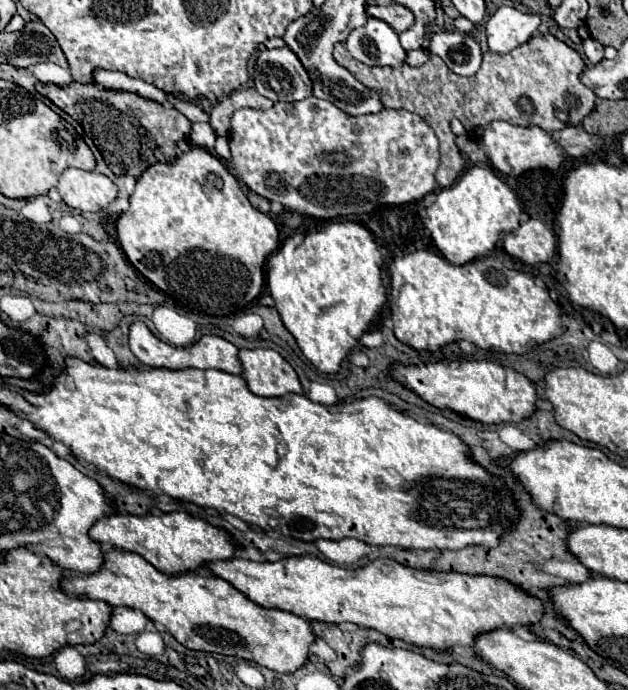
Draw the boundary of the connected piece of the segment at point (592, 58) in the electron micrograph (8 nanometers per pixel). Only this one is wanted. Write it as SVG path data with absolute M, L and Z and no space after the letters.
M586 39L584 41L584 53L586 53L590 63L600 63L604 59L604 45L600 45L594 39Z

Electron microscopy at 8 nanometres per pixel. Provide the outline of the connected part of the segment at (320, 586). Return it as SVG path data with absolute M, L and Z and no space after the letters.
M312 555L284 557L280 561L250 561L242 557L232 557L226 561L206 563L212 575L228 581L232 587L242 591L248 599L266 609L282 609L290 611L304 619L328 621L328 623L356 623L370 629L376 629L388 637L396 637L414 645L424 645L432 649L446 651L452 645L472 645L472 637L480 633L480 629L500 629L500 627L516 627L540 621L544 611L542 603L536 597L526 595L516 585L508 585L508 581L500 581L496 577L472 577L462 573L436 573L424 569L404 567L392 559L374 559L364 567L350 569L332 565Z

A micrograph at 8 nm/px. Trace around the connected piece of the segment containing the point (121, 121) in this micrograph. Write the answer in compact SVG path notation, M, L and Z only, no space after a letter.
M76 81L66 87L48 87L38 83L36 89L86 129L116 175L132 175L138 179L158 161L176 161L176 143L184 139L192 127L192 123L174 107L154 103L128 91L100 89L100 85L82 85Z

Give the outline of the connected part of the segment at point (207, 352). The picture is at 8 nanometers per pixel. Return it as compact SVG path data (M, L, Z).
M134 321L130 325L130 349L136 355L136 359L140 363L144 363L146 367L166 367L166 369L188 369L188 367L196 367L196 369L220 369L232 375L240 375L240 359L238 359L238 349L218 337L218 335L202 335L196 343L188 345L188 347L172 347L170 343L158 339L142 321Z

